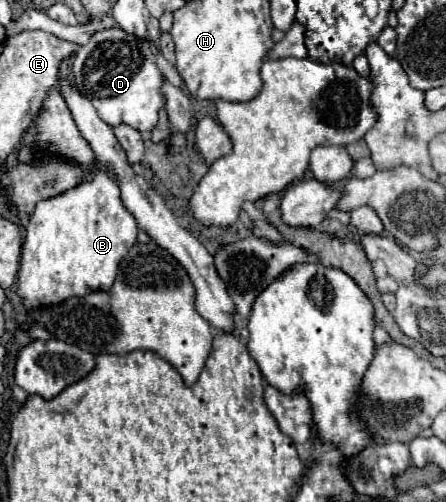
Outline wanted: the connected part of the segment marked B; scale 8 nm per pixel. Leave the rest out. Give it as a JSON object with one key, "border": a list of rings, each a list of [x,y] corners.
{"border":[[[97,170],[75,188],[39,202],[27,224],[19,266],[19,296],[23,298],[25,308],[31,310],[35,306],[57,304],[71,296],[85,296],[93,290],[109,290],[115,282],[121,258],[137,242],[137,230],[133,214],[121,202],[119,184],[107,170]]]}

